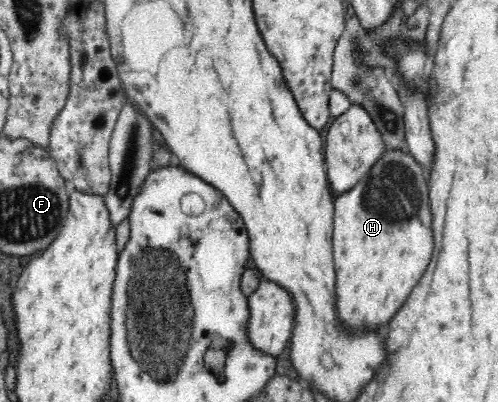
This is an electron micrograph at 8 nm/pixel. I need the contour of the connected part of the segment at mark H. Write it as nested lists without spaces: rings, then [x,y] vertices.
[[[404,149],[385,150],[370,168],[367,175],[362,178],[350,191],[340,194],[334,198],[333,211],[333,259],[336,265],[336,299],[338,299],[338,315],[340,321],[350,329],[350,331],[360,331],[360,329],[374,329],[374,327],[385,327],[394,317],[394,314],[405,305],[414,286],[427,271],[433,255],[433,230],[431,229],[431,207],[429,200],[429,183],[427,173],[423,167],[414,159],[414,156]]]

